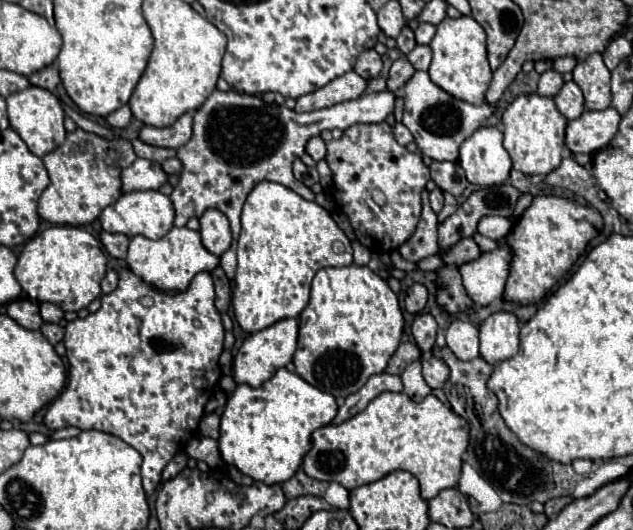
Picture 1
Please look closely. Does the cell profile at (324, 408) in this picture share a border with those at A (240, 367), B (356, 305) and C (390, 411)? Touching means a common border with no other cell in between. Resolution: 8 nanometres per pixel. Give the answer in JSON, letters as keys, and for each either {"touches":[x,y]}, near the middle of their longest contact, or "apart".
{"A":{"touches":[263,382]},"B":{"touches":[314,386]},"C":{"touches":[311,442]}}

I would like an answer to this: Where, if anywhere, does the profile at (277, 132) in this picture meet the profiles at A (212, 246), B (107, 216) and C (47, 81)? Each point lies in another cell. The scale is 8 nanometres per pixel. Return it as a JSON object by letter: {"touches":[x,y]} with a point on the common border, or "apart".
{"A":{"touches":[229,226]},"B":{"touches":[172,208]},"C":"apart"}

